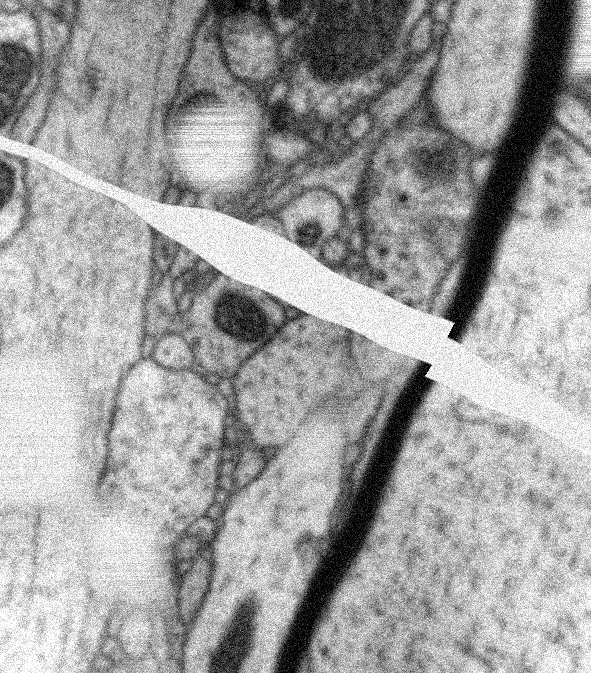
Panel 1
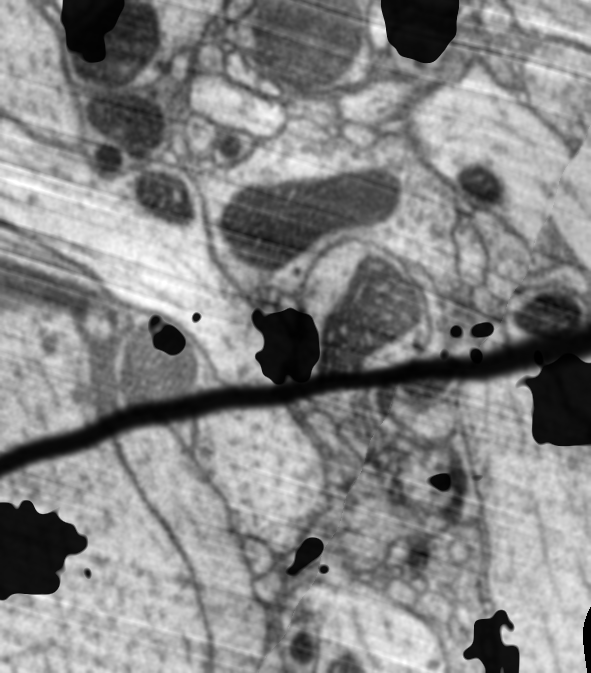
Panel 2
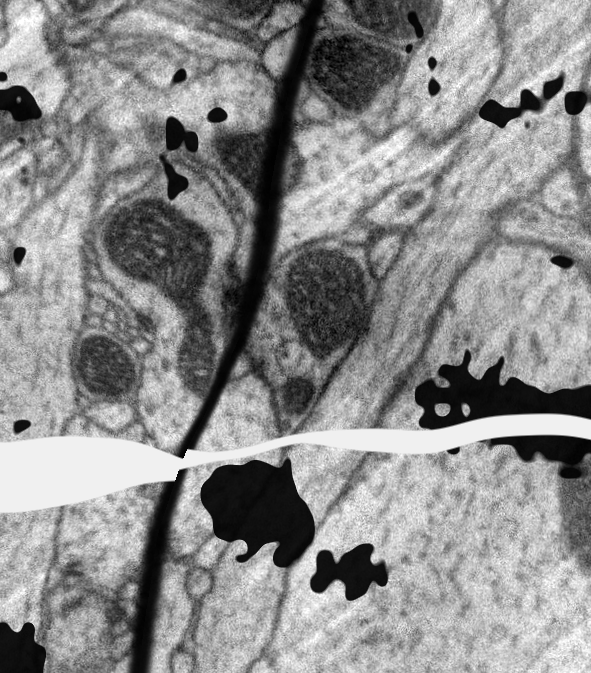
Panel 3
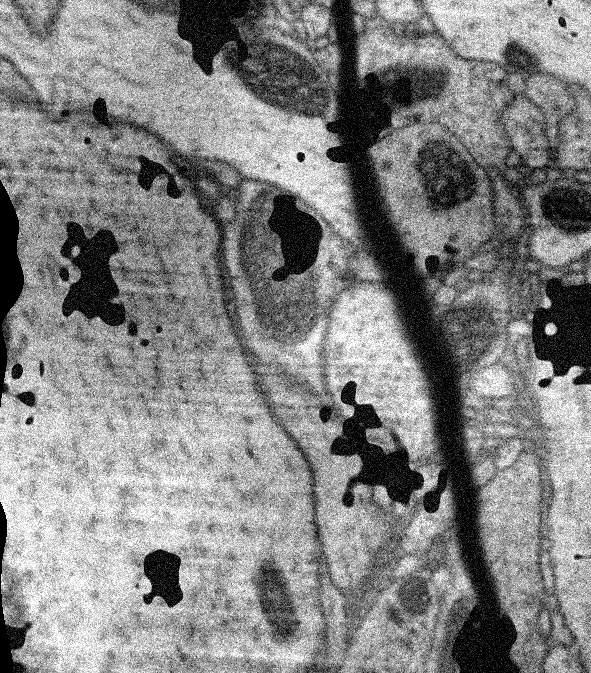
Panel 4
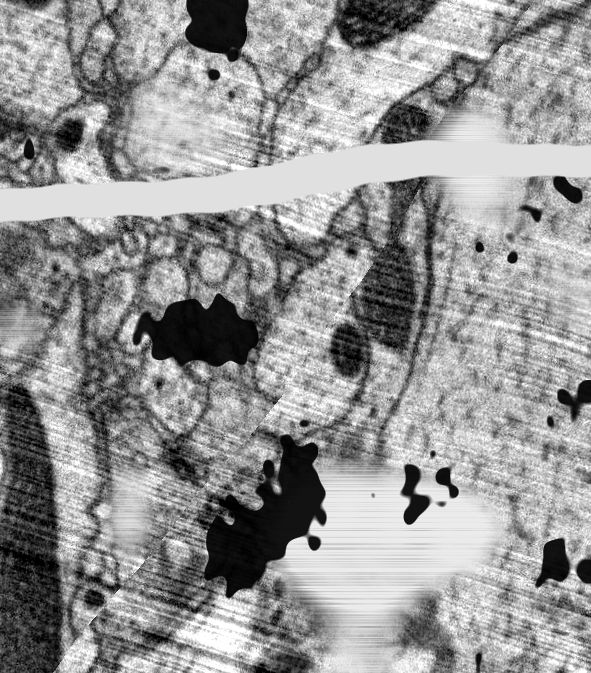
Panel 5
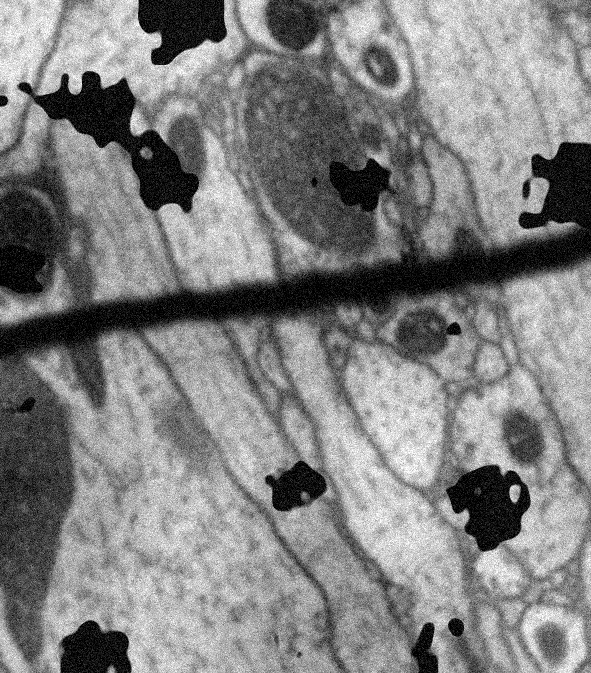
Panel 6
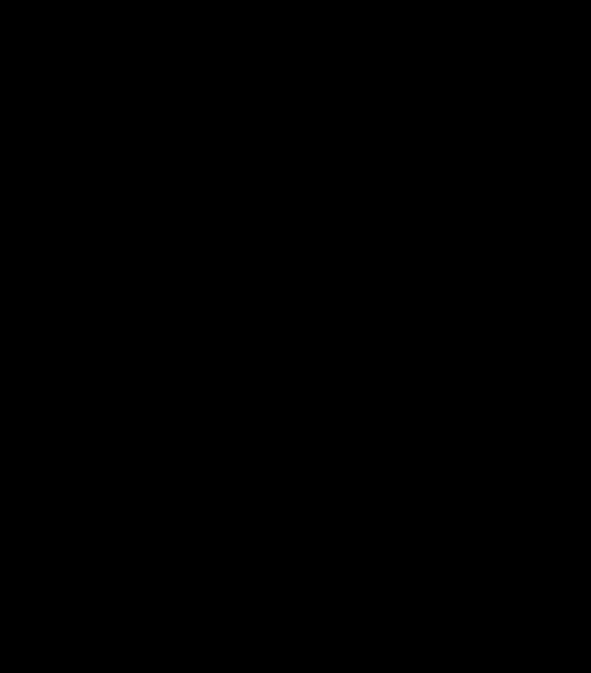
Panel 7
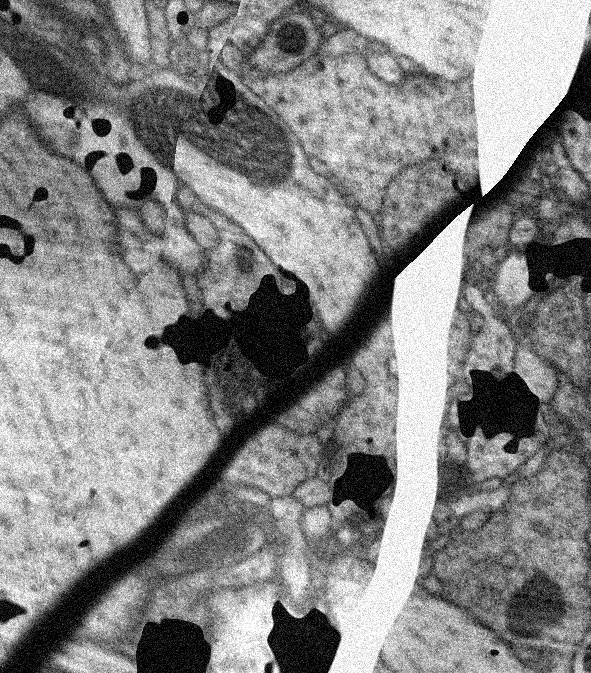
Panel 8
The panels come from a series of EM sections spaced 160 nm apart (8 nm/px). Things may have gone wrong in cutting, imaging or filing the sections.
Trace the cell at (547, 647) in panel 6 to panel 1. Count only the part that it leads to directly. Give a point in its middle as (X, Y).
(135, 635)

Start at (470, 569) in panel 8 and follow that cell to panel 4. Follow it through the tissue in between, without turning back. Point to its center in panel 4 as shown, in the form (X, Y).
(501, 540)

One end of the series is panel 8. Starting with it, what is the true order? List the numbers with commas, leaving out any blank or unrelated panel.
8, 5, 4, 2, 3, 1, 6

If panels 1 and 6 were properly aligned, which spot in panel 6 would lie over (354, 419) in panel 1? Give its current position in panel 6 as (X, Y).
(335, 462)

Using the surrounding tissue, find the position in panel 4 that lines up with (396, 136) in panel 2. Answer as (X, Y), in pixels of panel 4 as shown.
(456, 23)

